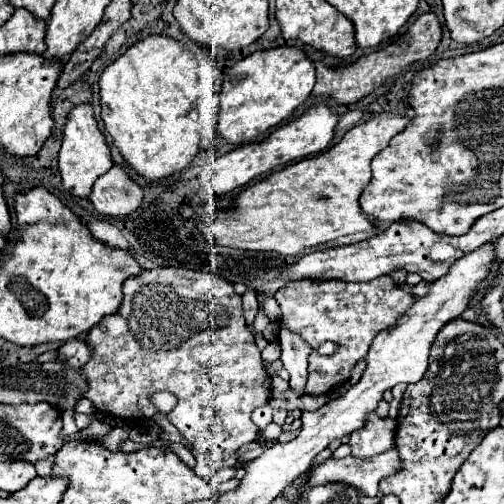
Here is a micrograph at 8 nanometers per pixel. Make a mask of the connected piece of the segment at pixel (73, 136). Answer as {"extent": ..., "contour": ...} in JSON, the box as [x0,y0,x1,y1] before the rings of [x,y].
{"extent":[59,103,113,197],"contour":[[[83,103],[83,105],[73,107],[73,111],[67,117],[65,129],[63,129],[63,145],[59,151],[59,173],[63,179],[65,191],[71,191],[77,197],[89,197],[95,179],[107,173],[111,165],[113,165],[111,153],[109,153],[103,133],[97,127],[93,105]]]}

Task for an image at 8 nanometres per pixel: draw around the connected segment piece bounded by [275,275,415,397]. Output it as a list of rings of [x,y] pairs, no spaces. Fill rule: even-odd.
[[[383,275],[367,283],[347,283],[339,279],[329,281],[291,281],[291,285],[281,287],[275,293],[277,303],[281,305],[281,321],[289,325],[291,331],[301,335],[313,349],[325,341],[337,343],[333,355],[319,355],[317,351],[309,357],[309,379],[305,393],[307,395],[325,395],[335,385],[349,379],[351,369],[357,361],[365,359],[369,343],[379,331],[385,331],[397,323],[397,319],[415,303],[407,287],[397,287],[397,283]]]

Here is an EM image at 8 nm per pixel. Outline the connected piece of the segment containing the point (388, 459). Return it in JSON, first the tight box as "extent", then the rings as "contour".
{"extent":[309,449,401,497],"contour":[[[389,449],[377,457],[369,457],[369,459],[353,459],[351,455],[345,459],[327,459],[315,467],[311,467],[309,471],[309,487],[321,485],[321,483],[349,483],[355,485],[359,489],[363,489],[363,493],[367,497],[375,497],[377,495],[377,483],[387,477],[393,475],[401,469],[401,461],[397,451]]]}

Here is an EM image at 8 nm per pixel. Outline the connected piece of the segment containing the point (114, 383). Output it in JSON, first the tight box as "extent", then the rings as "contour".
{"extent":[83,267,271,481],"contour":[[[183,267],[143,271],[139,277],[123,283],[123,303],[119,313],[103,317],[101,323],[89,331],[87,343],[93,347],[93,355],[89,363],[83,365],[83,373],[89,381],[85,397],[95,409],[121,419],[149,419],[159,413],[149,397],[155,391],[173,393],[177,405],[167,417],[193,445],[193,455],[197,459],[195,473],[201,479],[207,481],[213,471],[235,465],[237,449],[257,437],[259,427],[251,421],[251,413],[269,401],[271,377],[263,371],[261,351],[243,319],[241,297],[233,293],[229,281]]]}

